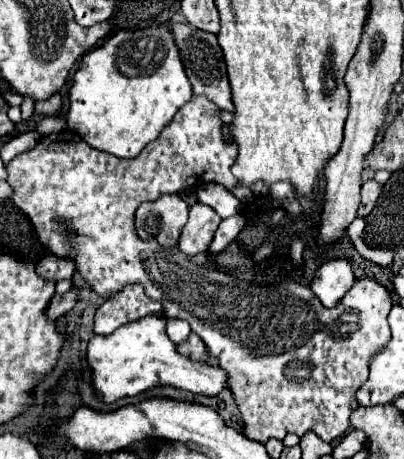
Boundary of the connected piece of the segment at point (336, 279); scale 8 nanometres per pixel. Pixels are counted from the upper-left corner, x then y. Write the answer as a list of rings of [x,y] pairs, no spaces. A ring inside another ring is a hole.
[[[335,258],[319,268],[317,276],[311,282],[311,290],[317,294],[323,306],[333,308],[347,294],[353,282],[355,276],[351,262],[347,258]]]

